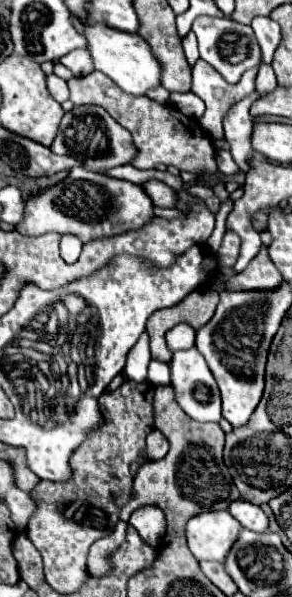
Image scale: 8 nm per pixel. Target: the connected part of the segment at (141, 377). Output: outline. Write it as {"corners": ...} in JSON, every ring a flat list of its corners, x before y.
{"corners":[[143,333,141,339,137,341,137,345,131,349,129,357,127,357,127,365,125,365,125,377,131,381,145,381,147,379,147,365,151,361,151,353,149,353,149,335]]}

